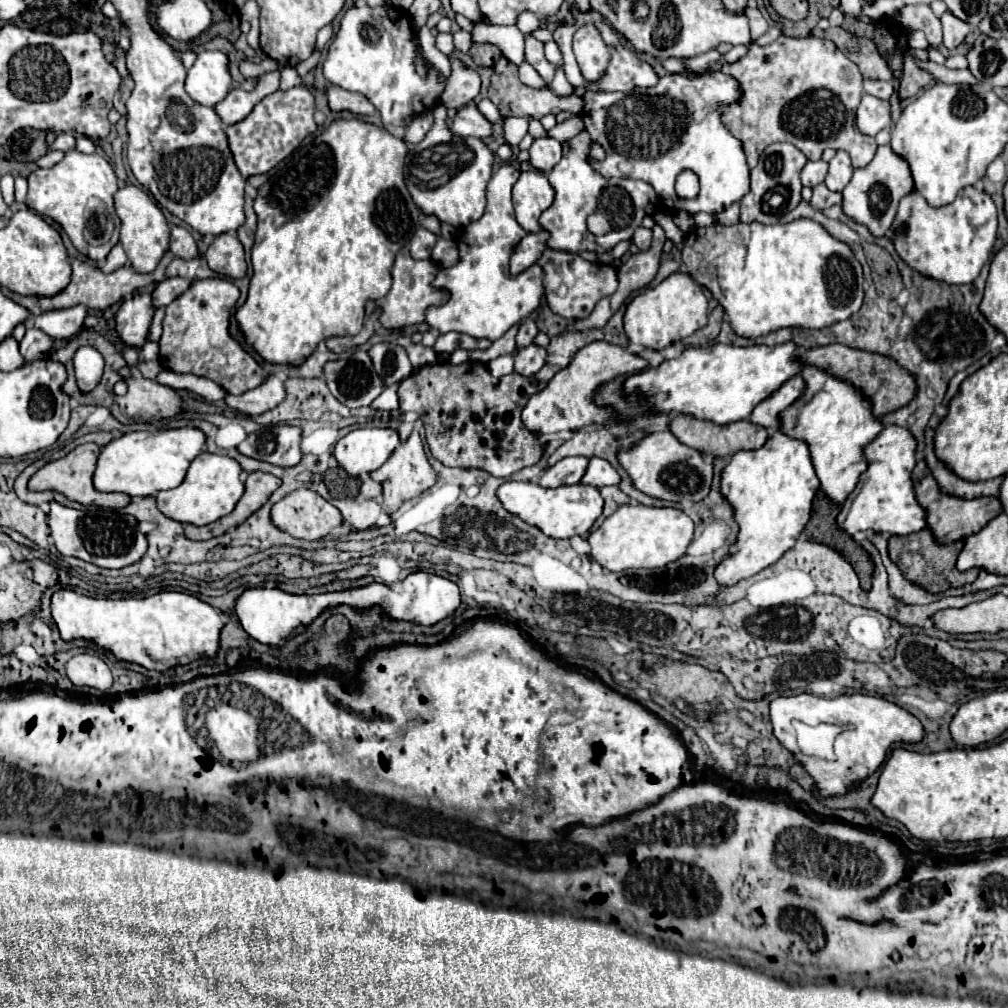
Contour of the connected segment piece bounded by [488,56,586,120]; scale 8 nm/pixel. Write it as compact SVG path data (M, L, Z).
M500 56L500 60L494 64L494 74L490 78L490 88L488 88L488 98L500 108L502 118L508 116L524 116L524 118L536 118L540 120L546 114L558 114L560 110L568 110L574 116L582 116L582 106L586 104L582 96L578 96L576 92L568 94L568 96L560 96L556 94L550 86L544 88L530 88L526 84L520 82L518 78L518 68L514 62L510 62L508 58Z

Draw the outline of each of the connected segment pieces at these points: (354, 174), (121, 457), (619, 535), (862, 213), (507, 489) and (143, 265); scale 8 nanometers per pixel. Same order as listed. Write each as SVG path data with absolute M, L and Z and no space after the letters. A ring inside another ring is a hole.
M338 118L334 120L322 134L318 134L312 142L300 146L290 158L286 158L280 166L274 168L270 180L258 190L258 196L254 200L254 210L258 216L258 228L256 228L256 238L254 238L254 248L252 248L252 268L254 276L250 280L250 290L248 290L248 300L244 306L236 310L236 320L240 324L240 330L244 332L248 344L266 360L272 364L300 364L306 356L314 352L320 340L330 338L330 336L344 336L344 334L358 334L364 322L364 306L366 300L376 300L382 298L390 286L392 286L392 264L394 256L400 248L404 248L410 238L414 236L418 228L418 216L420 210L410 198L410 192L404 184L404 158L408 152L408 142L404 138L398 138L390 134L386 128L380 128L376 124L368 124L360 118Z
M192 426L172 428L172 430L152 430L152 432L150 430L126 432L102 448L94 472L94 486L100 492L124 492L128 496L154 496L160 490L170 490L182 484L186 470L190 468L190 462L200 452L204 452L204 448L206 448L206 434L200 428L192 428Z
M622 504L604 524L588 536L592 546L592 560L612 572L628 568L660 568L686 554L694 538L694 522L678 508Z
M880 146L874 160L868 166L854 170L852 180L842 190L842 208L852 220L866 224L874 236L884 236L886 230L892 226L900 198L906 196L912 188L914 180L910 174L910 166L906 166L906 160L898 158L898 154L890 150L890 146Z
M506 480L496 496L500 498L502 506L520 516L524 522L540 528L546 536L550 538L572 538L572 536L582 536L586 534L592 524L600 518L602 508L604 508L604 498L600 496L598 488L586 486L586 484L576 484L576 486L558 486L558 488L544 488L536 482L516 482L516 480Z
M136 186L120 188L114 196L114 206L116 206L116 214L122 220L120 244L122 244L124 252L128 254L128 258L132 262L132 268L138 274L154 272L160 258L168 250L168 238L170 238L170 228L166 224L166 218L162 214L162 210L156 206L156 202L146 192L142 192Z

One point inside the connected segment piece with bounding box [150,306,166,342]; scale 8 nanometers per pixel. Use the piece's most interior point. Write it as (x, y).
(156, 327)

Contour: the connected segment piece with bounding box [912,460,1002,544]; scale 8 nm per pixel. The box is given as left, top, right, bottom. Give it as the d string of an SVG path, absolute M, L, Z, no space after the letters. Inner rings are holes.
M918 460L918 466L914 468L912 478L914 478L916 498L926 508L926 522L932 528L934 538L942 544L950 544L950 542L956 542L960 538L980 532L992 518L996 518L1002 512L1002 502L998 496L982 496L982 498L966 500L966 498L944 494L936 478L930 474L930 468L926 466L924 460Z

